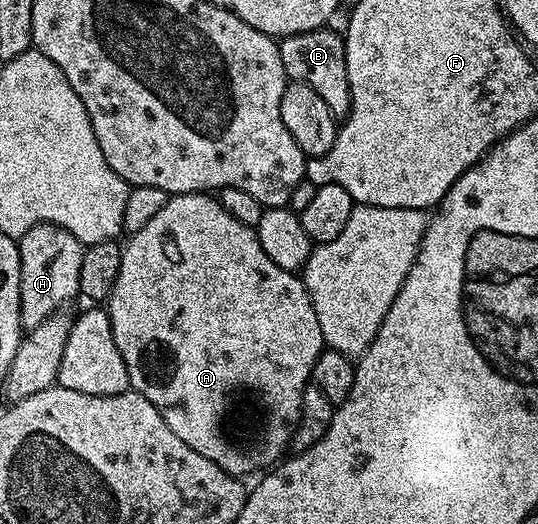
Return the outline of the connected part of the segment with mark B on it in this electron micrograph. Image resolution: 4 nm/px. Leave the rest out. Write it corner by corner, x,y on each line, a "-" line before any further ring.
330,27
304,31
300,35
284,37
278,41
280,63
284,63
284,71
290,81
302,81
324,103
328,103
328,111
332,111
335,119
350,116
350,88
348,87
348,63
346,62
346,43
341,32
333,33

